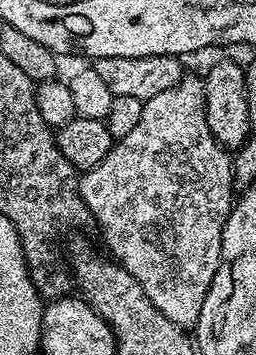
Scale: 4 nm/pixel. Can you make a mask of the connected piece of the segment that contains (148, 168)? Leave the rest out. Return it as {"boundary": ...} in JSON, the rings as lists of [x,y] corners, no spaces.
{"boundary":[[[183,76],[176,87],[168,87],[168,91],[160,91],[160,95],[143,101],[140,123],[128,135],[117,138],[108,155],[96,167],[85,170],[76,184],[93,224],[102,228],[109,256],[144,287],[144,295],[152,299],[160,315],[172,319],[181,329],[197,326],[200,307],[204,307],[204,299],[222,262],[224,223],[236,200],[231,154],[208,129],[203,78]]]}

